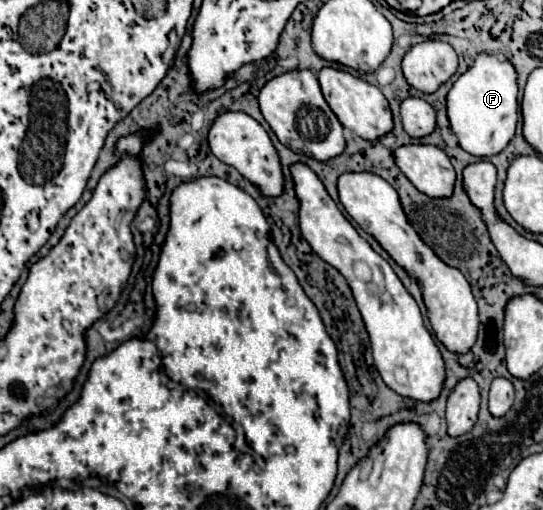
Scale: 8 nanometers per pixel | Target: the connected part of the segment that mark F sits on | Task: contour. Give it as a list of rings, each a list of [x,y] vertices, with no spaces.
[[[479,52],[475,62],[455,80],[447,94],[447,118],[459,146],[477,158],[489,158],[505,150],[515,136],[519,120],[517,94],[517,70],[511,60],[491,52]]]

